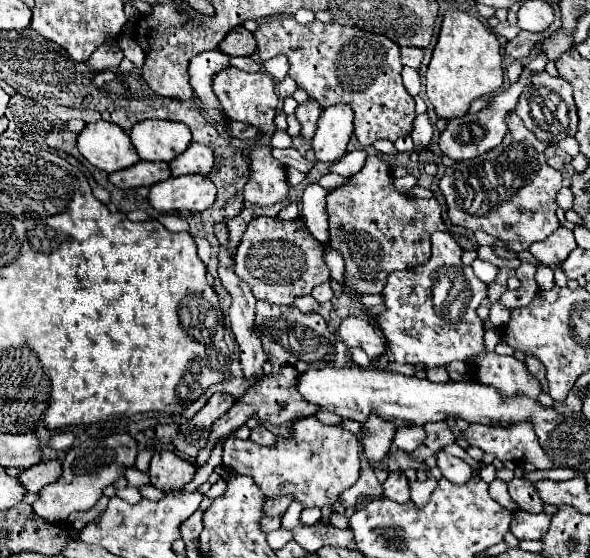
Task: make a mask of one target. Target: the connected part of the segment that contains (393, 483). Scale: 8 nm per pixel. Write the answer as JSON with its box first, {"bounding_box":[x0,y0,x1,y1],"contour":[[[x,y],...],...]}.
{"bounding_box":[382,472,410,504],"contour":[[[390,472],[382,486],[384,486],[384,496],[386,498],[390,498],[394,502],[400,502],[400,504],[410,502],[408,480],[406,480],[406,476],[402,472]]]}

